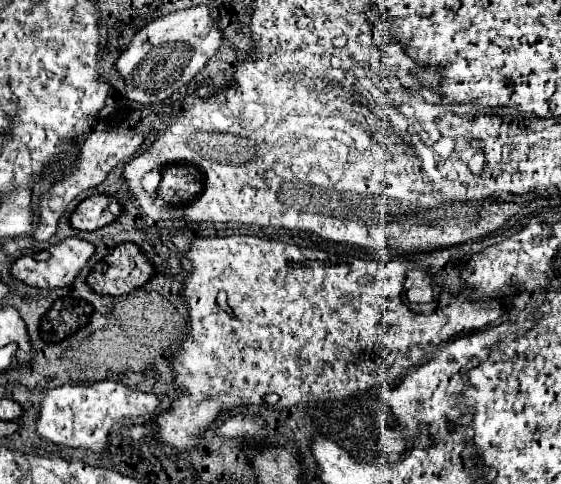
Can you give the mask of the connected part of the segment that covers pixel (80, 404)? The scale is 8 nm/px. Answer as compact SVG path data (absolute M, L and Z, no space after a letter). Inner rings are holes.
M101 380L93 384L67 384L45 394L41 402L41 418L37 420L37 434L55 444L85 448L101 454L109 448L109 430L115 424L151 414L157 406L159 398L155 394L131 390L129 386L113 380Z

